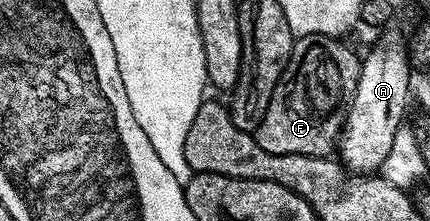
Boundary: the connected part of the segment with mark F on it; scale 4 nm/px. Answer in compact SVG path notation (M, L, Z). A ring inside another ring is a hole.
M307 35L294 40L291 59L255 134L263 151L271 151L271 155L327 157L338 148L362 63L362 58L356 57L343 42L327 35Z

